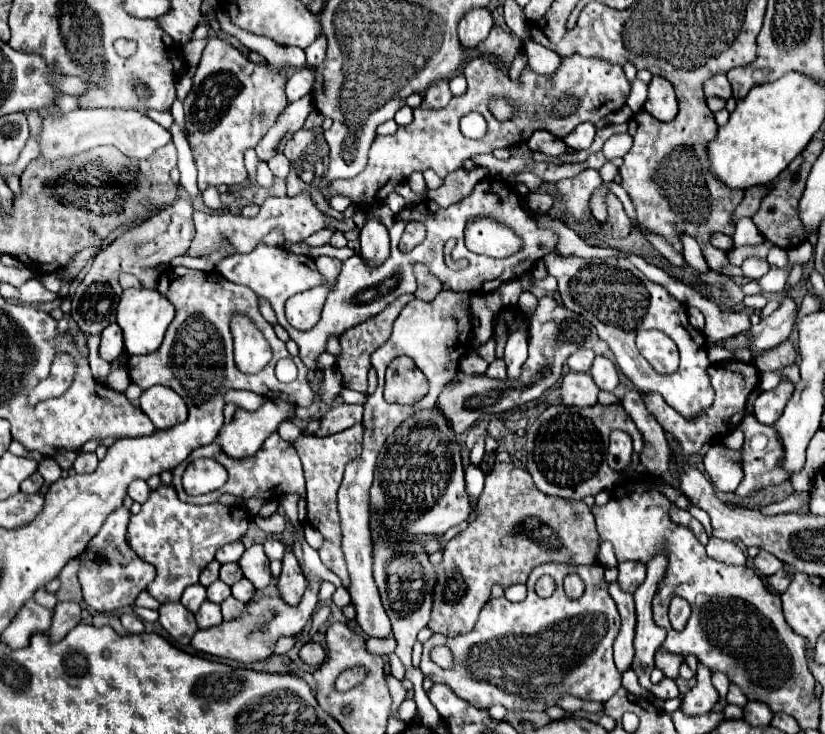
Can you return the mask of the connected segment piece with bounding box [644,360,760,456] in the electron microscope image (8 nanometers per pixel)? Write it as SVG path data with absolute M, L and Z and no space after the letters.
M728 360L722 364L712 364L708 366L708 376L712 382L712 388L716 392L716 398L712 402L710 408L700 410L698 416L694 418L684 418L682 414L678 414L672 406L666 404L666 400L662 400L660 394L648 392L644 394L644 404L648 408L648 412L654 416L654 420L668 432L674 436L674 440L678 442L678 448L684 456L692 456L698 454L702 450L702 446L712 438L724 438L724 434L728 436L732 430L736 430L736 426L740 426L744 414L746 414L746 400L750 396L752 390L756 390L758 382L760 382L760 370L754 368L754 364L746 364L746 362L738 362L738 360Z

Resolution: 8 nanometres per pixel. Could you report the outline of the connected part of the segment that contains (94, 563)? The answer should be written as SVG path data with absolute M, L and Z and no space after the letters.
M126 506L116 508L106 518L100 532L90 540L88 548L80 554L78 580L84 590L84 602L96 612L112 612L124 606L132 606L138 594L146 590L146 586L156 576L156 568L140 560L138 554L128 544L128 536L126 536L128 520L130 520L130 510Z

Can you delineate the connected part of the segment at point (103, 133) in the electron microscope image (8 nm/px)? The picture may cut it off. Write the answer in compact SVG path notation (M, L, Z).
M74 110L68 114L44 118L38 132L40 158L44 160L72 158L82 150L90 150L100 144L114 144L128 158L148 158L156 148L170 142L172 134L168 130L134 110Z

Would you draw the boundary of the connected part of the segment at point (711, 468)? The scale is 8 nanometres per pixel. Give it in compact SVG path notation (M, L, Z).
M716 442L710 446L710 450L704 456L704 468L712 484L720 492L730 494L740 486L744 478L742 450L732 450L726 444Z

